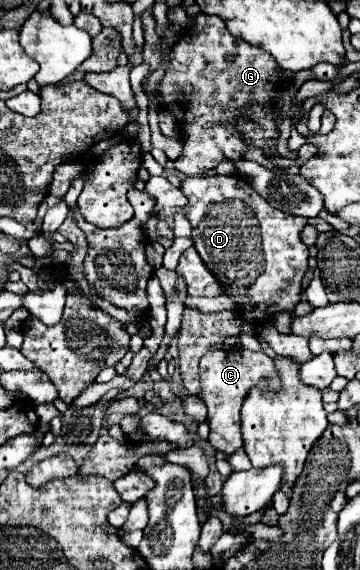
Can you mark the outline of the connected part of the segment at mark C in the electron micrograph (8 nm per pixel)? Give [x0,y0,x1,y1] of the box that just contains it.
[197,347,281,457]

